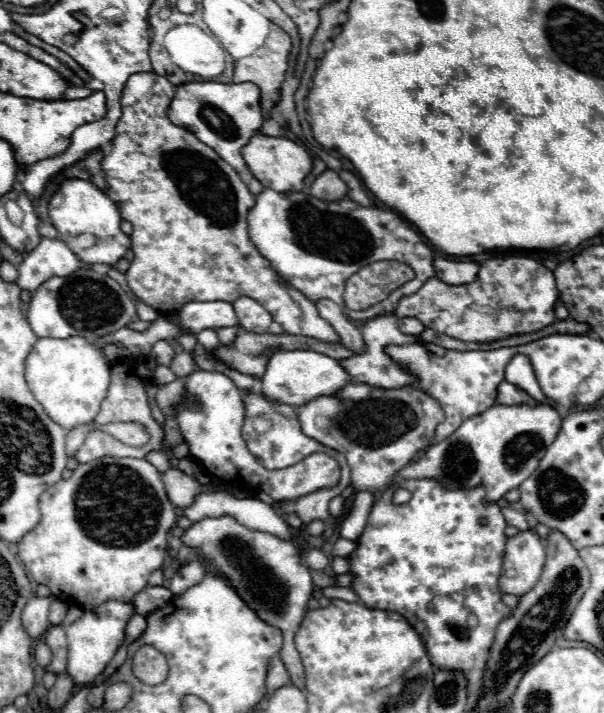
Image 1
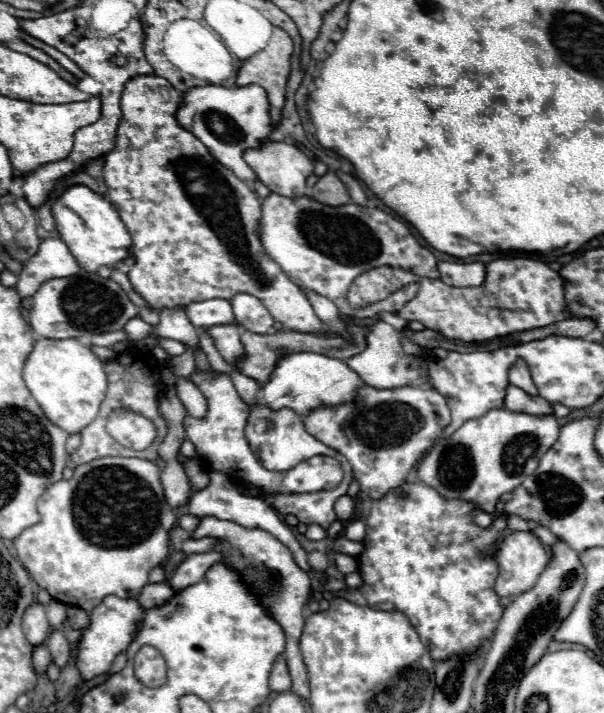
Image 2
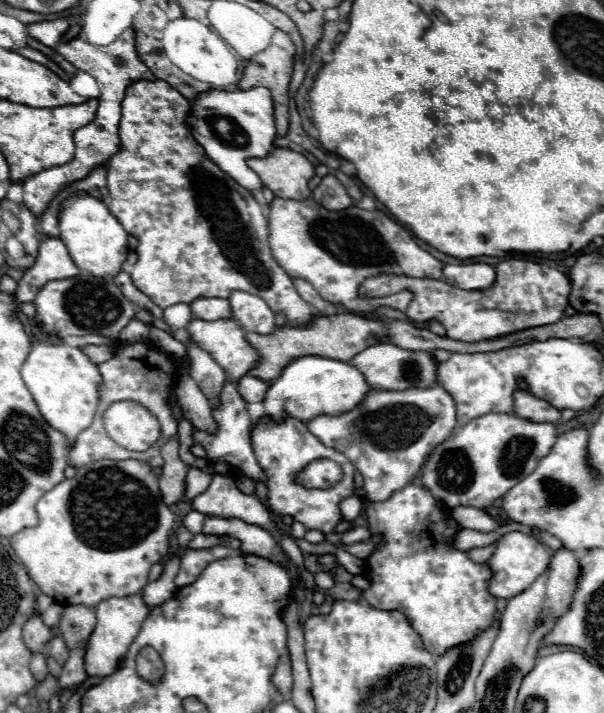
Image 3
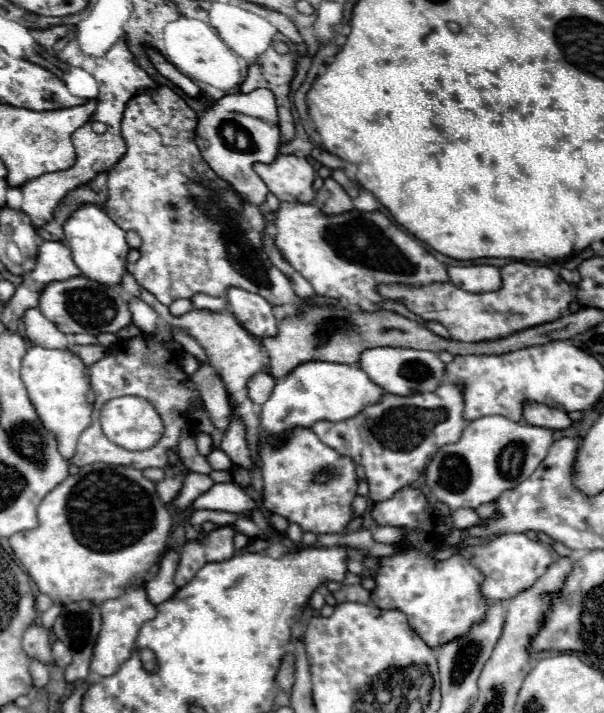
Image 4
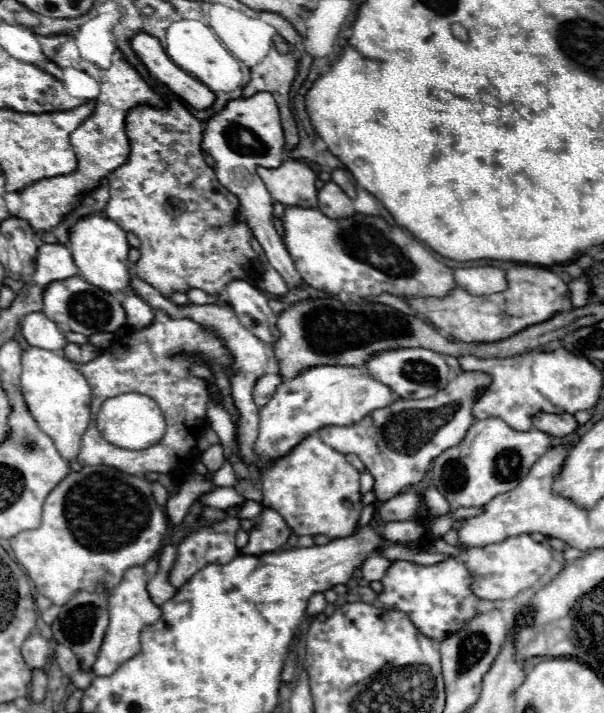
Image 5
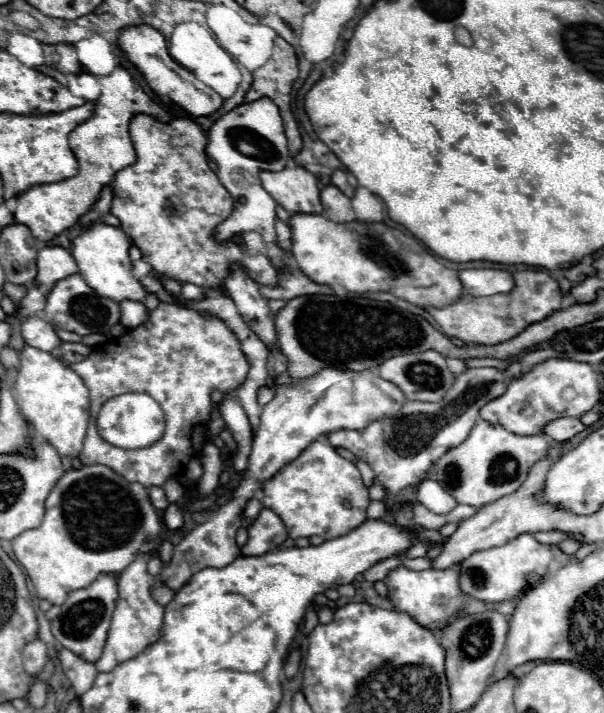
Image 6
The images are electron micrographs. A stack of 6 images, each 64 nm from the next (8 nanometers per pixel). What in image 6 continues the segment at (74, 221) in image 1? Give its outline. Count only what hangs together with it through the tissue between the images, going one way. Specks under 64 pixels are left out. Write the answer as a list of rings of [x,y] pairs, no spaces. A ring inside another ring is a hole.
[[[92,224],[82,236],[74,240],[72,256],[80,268],[80,276],[94,292],[100,292],[100,296],[108,296],[110,300],[116,302],[124,302],[124,300],[144,302],[148,290],[132,272],[128,248],[130,248],[130,238],[120,228],[108,224]]]

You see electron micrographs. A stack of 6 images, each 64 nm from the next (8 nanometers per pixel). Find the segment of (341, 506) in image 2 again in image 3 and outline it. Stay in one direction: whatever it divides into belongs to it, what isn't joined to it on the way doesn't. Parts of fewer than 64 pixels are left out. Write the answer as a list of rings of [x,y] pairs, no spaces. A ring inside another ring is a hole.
[[[350,496],[350,498],[342,500],[342,504],[340,504],[342,516],[344,516],[346,520],[350,520],[350,522],[352,522],[352,520],[356,520],[356,518],[360,516],[362,508],[364,508],[364,502],[362,502],[358,496]]]

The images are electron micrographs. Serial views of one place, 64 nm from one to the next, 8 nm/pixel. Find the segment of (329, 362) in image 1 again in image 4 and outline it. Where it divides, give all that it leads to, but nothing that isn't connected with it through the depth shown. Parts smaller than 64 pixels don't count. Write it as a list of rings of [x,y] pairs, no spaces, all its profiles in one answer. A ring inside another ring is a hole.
[[[306,362],[294,368],[286,378],[278,380],[272,396],[262,406],[262,436],[280,446],[294,428],[312,428],[320,420],[340,422],[360,414],[368,404],[378,404],[386,392],[372,384],[368,374],[358,364]]]

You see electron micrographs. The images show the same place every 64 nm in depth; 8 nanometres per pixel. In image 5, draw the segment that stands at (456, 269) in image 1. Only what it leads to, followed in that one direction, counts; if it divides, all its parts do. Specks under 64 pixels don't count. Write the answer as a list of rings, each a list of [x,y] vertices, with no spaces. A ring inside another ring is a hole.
[[[476,266],[476,268],[458,268],[454,270],[454,278],[458,288],[464,288],[466,292],[474,296],[484,294],[496,294],[508,288],[506,272],[494,266]]]

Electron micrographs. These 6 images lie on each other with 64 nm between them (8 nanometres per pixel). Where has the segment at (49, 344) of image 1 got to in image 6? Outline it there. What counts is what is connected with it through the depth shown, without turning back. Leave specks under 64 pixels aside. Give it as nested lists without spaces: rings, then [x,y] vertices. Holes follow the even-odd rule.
[[[24,346],[20,352],[20,372],[16,378],[16,402],[22,416],[34,428],[34,432],[52,444],[60,456],[74,458],[80,454],[88,426],[88,388],[82,378],[70,370],[60,358],[50,352],[42,352],[32,346]]]

